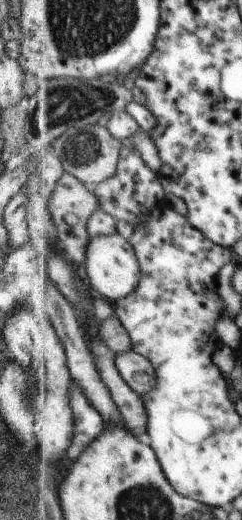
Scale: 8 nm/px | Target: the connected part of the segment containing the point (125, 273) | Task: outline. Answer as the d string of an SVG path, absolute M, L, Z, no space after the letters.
M119 233L91 239L87 258L87 273L91 287L99 295L108 298L113 303L118 303L140 289L143 280L141 259L131 241L121 237Z

